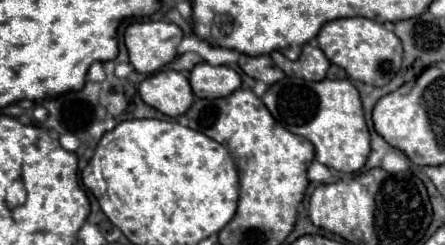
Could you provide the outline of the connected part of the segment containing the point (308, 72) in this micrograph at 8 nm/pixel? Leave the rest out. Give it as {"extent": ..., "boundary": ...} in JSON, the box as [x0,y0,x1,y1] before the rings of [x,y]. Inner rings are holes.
{"extent":[270,44,328,80],"boundary":[[[306,44],[302,48],[302,54],[296,62],[284,58],[280,52],[272,52],[270,54],[272,60],[276,62],[276,66],[280,66],[280,70],[286,76],[296,76],[296,78],[304,78],[304,80],[324,80],[326,72],[328,72],[328,58],[324,56],[324,52],[320,48],[314,48],[310,44]]]}

